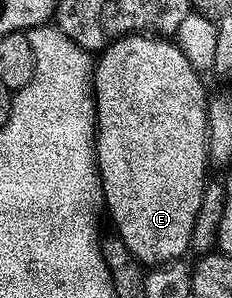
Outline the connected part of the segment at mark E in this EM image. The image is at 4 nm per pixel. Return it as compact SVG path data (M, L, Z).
M132 33L123 38L107 44L98 56L93 67L93 90L95 92L95 163L99 167L99 180L103 186L103 201L106 214L111 214L115 222L114 234L139 258L144 265L166 265L184 258L191 246L191 234L193 233L193 217L197 217L197 208L201 205L203 188L209 182L207 167L207 104L209 94L203 88L204 76L189 65L189 57L178 45L167 37L152 37L147 33Z

